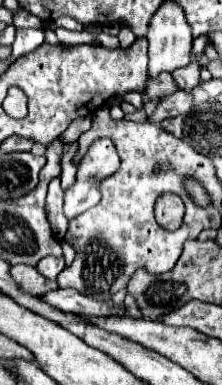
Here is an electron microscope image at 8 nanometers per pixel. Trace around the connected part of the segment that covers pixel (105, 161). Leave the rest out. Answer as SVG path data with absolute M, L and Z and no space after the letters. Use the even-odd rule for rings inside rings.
M96 139L96 141L88 147L86 155L82 157L82 161L80 161L80 165L78 165L78 173L76 173L74 185L64 191L64 213L66 213L68 219L74 219L74 217L78 217L80 213L84 213L86 209L98 205L98 199L100 199L98 185L100 185L102 179L106 179L108 175L112 175L112 173L118 169L118 165L120 165L120 157L118 157L116 147L114 147L114 143L112 143L110 139Z

